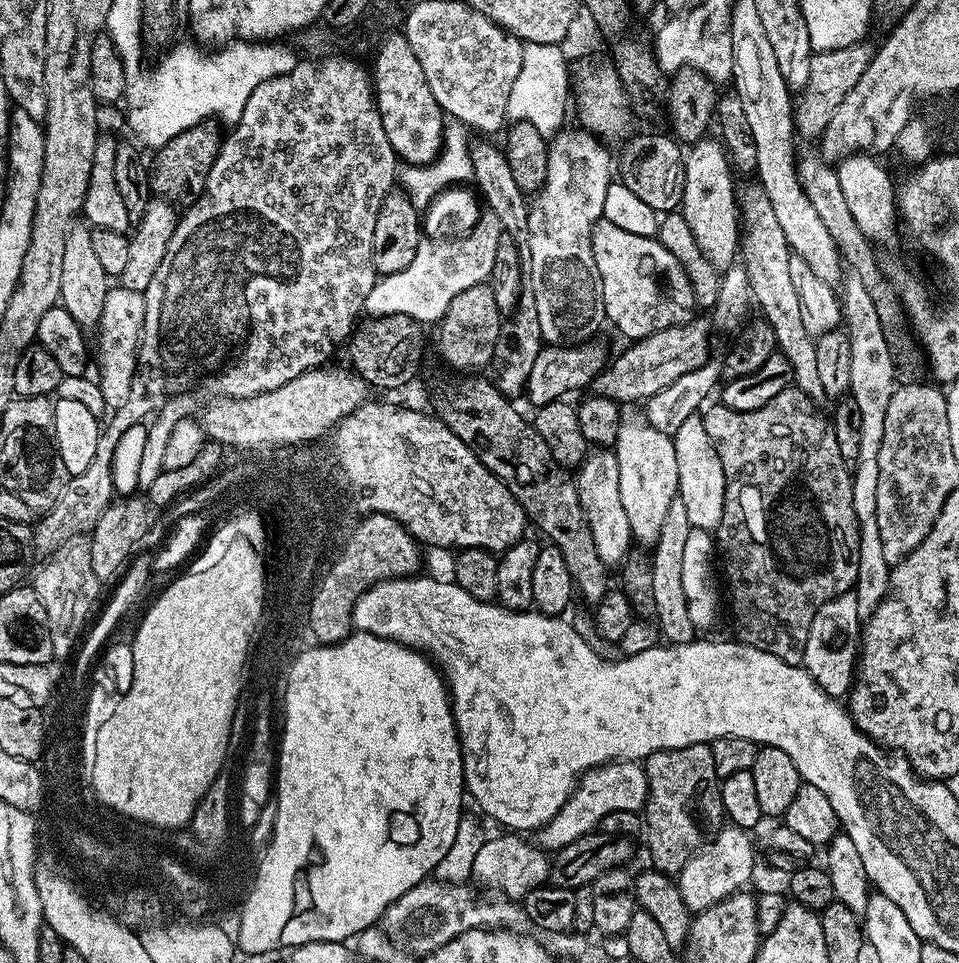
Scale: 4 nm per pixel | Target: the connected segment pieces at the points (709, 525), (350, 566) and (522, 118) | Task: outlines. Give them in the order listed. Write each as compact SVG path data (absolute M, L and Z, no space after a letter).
M694 413L675 427L672 434L675 442L675 457L678 463L678 498L682 501L686 516L693 528L715 531L720 524L725 508L725 470L716 447L706 433L701 413Z
M371 514L363 517L362 526L354 530L355 539L348 544L344 560L323 573L318 594L306 608L308 624L317 645L339 644L353 631L354 602L370 586L383 580L415 576L421 571L421 545L415 536L393 516Z
M524 44L522 50L522 70L518 70L518 78L514 78L514 90L510 90L510 102L508 103L507 119L512 122L534 122L534 131L544 136L551 138L561 131L560 123L564 120L564 102L570 98L570 64L569 61L564 61L565 49L558 44Z

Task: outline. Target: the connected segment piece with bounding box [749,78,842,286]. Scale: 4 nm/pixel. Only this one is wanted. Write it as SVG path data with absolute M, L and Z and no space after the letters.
M773 78L769 97L764 102L764 110L760 111L756 116L752 116L749 120L750 130L752 130L753 144L756 146L757 166L755 169L756 178L761 188L766 190L766 196L770 199L770 206L774 209L774 216L778 221L778 226L782 228L782 232L786 236L789 249L796 255L802 258L810 270L813 271L818 278L822 278L828 284L837 285L842 278L840 266L842 268L842 257L837 247L837 242L830 234L830 230L826 228L820 215L817 213L814 204L809 200L801 183L798 180L797 169L793 164L792 158L790 162L790 144L787 138L795 135L795 122L794 122L794 104L790 102L790 89L781 78Z

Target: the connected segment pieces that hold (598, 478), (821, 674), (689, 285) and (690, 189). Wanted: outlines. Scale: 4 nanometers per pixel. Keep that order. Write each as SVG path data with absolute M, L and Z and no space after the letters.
M589 451L574 479L582 510L588 519L590 532L594 534L594 546L598 546L598 556L609 566L622 565L634 541L630 530L630 518L626 518L626 509L622 507L622 490L618 490L618 462L615 451Z
M853 591L824 603L814 616L809 637L806 640L802 666L811 674L812 680L833 699L845 697L853 685L861 634L862 622L857 614Z
M601 218L592 231L592 249L602 282L607 323L613 324L622 335L629 336L629 341L645 340L655 332L692 323L697 315L696 292L692 289L695 288L694 282L686 274L682 262L678 262L678 258L674 258L674 254L670 254L670 250L666 250L666 246L662 246L656 236L643 237L641 234L630 233Z
M703 138L687 149L684 157L682 211L686 222L690 222L690 230L694 230L694 238L698 238L698 246L702 250L702 254L706 254L706 258L710 258L710 262L717 270L725 270L735 263L738 256L738 241L742 236L741 229L738 227L738 188L737 185L732 185L732 176L734 177L734 174L729 155L719 139Z

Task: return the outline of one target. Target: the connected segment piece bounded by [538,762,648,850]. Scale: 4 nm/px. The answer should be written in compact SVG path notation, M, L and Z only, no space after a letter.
M639 763L605 764L599 770L593 771L579 785L578 791L572 799L562 806L562 810L558 810L558 814L549 824L539 829L538 843L545 850L559 850L578 838L595 833L597 824L602 822L602 818L605 818L606 815L615 811L632 811L640 814L645 811L647 802L648 779Z

